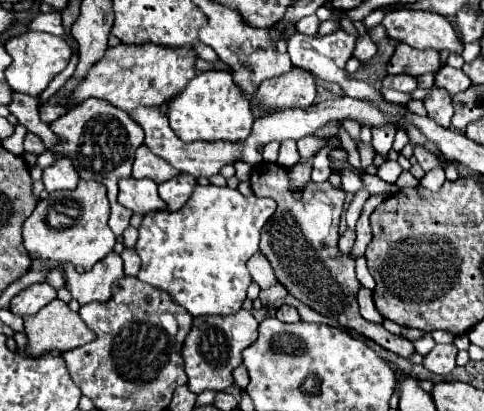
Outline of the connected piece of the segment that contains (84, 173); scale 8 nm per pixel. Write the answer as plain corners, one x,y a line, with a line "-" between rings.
87,99
73,105
73,109
69,109
65,117
53,121
49,129
53,129
57,137
61,137
61,141
53,145
51,151
71,159
81,179
99,181
107,187
107,197
111,203
109,227
117,237
121,237
123,231
129,227
129,219
133,213
117,201
117,189
119,189
117,183
119,179
131,177
131,163
135,157
135,149
143,143
141,127
129,117
129,113
117,109
115,105
109,105
103,99

